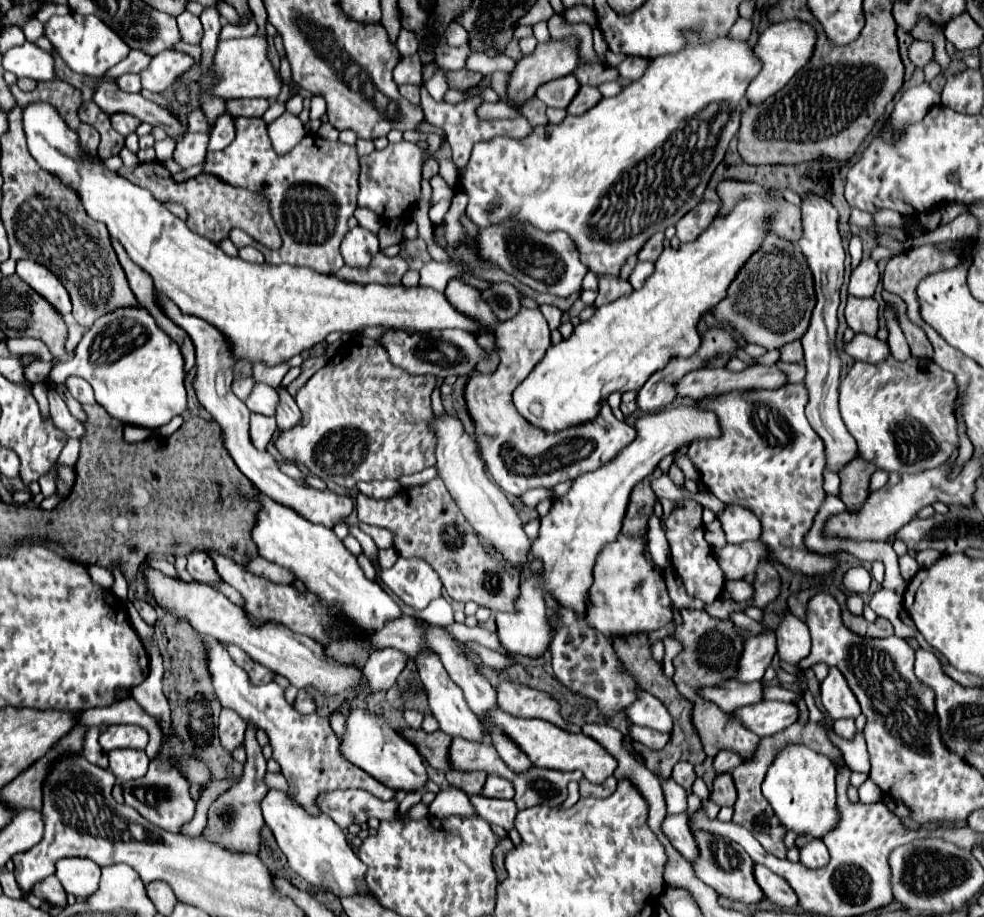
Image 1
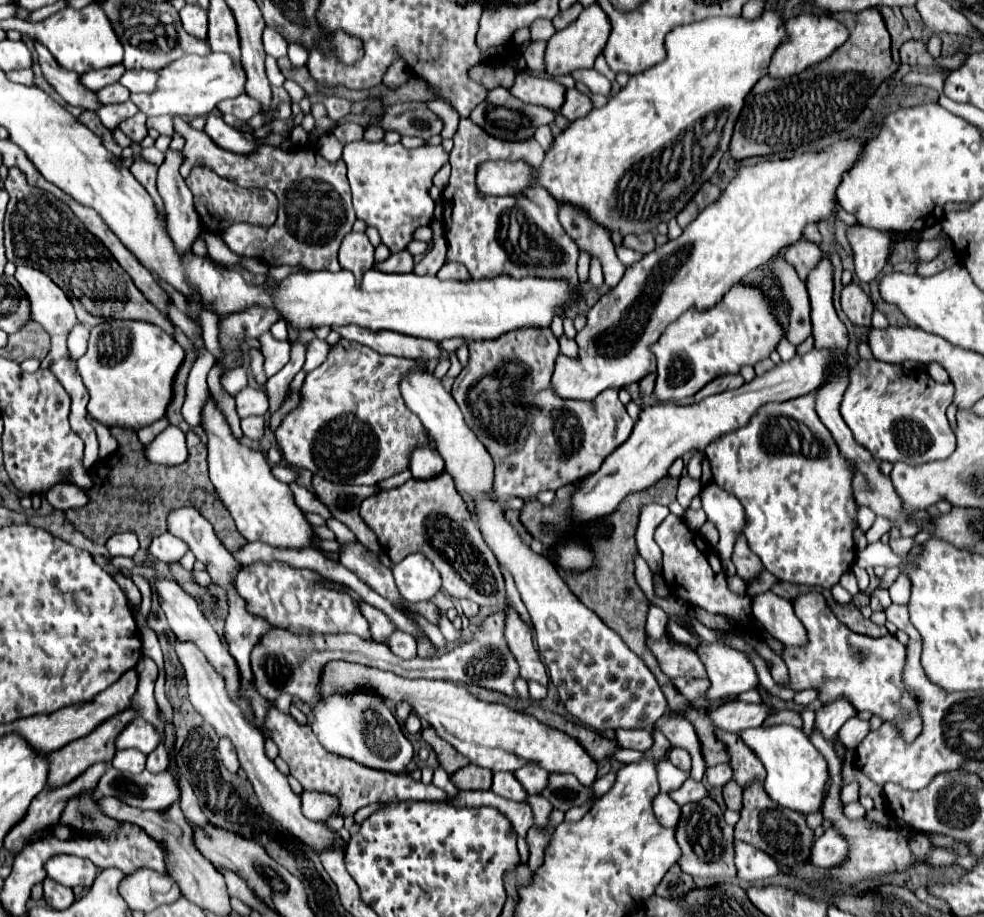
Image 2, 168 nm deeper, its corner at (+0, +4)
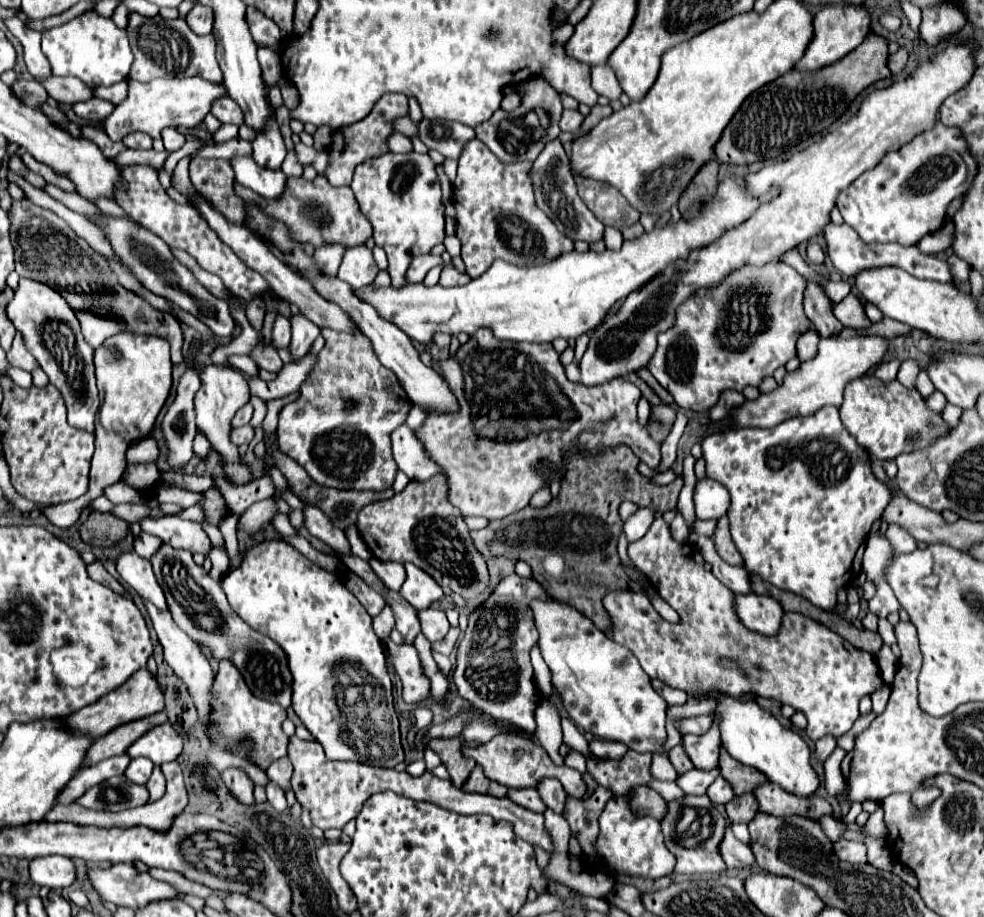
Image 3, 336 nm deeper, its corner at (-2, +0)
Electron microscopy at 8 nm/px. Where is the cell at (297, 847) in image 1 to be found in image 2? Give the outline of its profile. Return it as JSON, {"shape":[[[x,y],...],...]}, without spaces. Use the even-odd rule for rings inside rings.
{"shape":[[[175,641],[175,653],[179,657],[179,663],[185,671],[185,679],[187,679],[187,689],[189,689],[189,701],[195,707],[197,713],[201,713],[201,717],[215,729],[217,737],[227,737],[233,747],[237,749],[241,767],[245,769],[257,799],[263,807],[263,811],[281,827],[285,827],[287,831],[291,831],[299,841],[311,845],[315,851],[323,851],[329,847],[339,847],[343,849],[345,843],[337,837],[337,833],[333,829],[329,829],[323,821],[309,821],[303,813],[301,813],[301,799],[291,791],[287,779],[279,773],[279,769],[275,767],[275,763],[271,759],[267,759],[265,755],[265,737],[259,733],[259,729],[255,729],[243,715],[243,711],[239,709],[239,705],[235,705],[235,701],[231,701],[227,689],[225,689],[225,681],[223,675],[217,673],[213,669],[213,665],[207,661],[207,657],[203,657],[203,653],[197,649],[197,645],[193,641]]]}

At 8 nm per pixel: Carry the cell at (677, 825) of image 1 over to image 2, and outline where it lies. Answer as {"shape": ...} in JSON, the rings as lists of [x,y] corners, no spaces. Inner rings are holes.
{"shape":[[[667,793],[655,795],[655,801],[653,801],[651,805],[653,805],[653,813],[655,813],[657,821],[659,821],[663,827],[675,829],[675,825],[677,825],[677,821],[679,821],[681,807],[675,805],[675,801],[671,801],[671,797],[669,797]]]}

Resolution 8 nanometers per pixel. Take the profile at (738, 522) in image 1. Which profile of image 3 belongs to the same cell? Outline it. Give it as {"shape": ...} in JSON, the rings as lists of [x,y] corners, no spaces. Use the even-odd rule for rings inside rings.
{"shape":[[[701,479],[695,487],[695,515],[699,519],[719,519],[727,515],[727,509],[731,505],[729,491],[713,481],[713,479]]]}

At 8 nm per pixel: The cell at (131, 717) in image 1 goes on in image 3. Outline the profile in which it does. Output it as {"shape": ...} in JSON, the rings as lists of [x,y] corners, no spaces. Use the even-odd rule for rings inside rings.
{"shape":[[[155,767],[153,769],[151,779],[147,781],[147,789],[149,789],[149,795],[151,795],[149,801],[157,801],[165,793],[165,777],[163,777],[161,767]]]}

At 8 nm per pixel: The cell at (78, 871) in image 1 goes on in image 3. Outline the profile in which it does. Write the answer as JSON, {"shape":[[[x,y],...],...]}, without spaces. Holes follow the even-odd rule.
{"shape":[[[51,855],[51,857],[41,857],[41,859],[33,859],[29,865],[31,871],[31,879],[37,885],[45,885],[49,889],[65,889],[71,887],[77,879],[77,871],[75,871],[75,863],[69,857],[61,857],[61,855]]]}

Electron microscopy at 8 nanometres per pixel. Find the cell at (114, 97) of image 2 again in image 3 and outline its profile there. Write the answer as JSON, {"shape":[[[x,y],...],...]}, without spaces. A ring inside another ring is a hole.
{"shape":[[[97,97],[73,105],[73,111],[83,119],[105,119],[105,117],[109,117],[109,113],[113,113],[113,109],[115,109],[115,105],[111,101],[97,99]]]}

